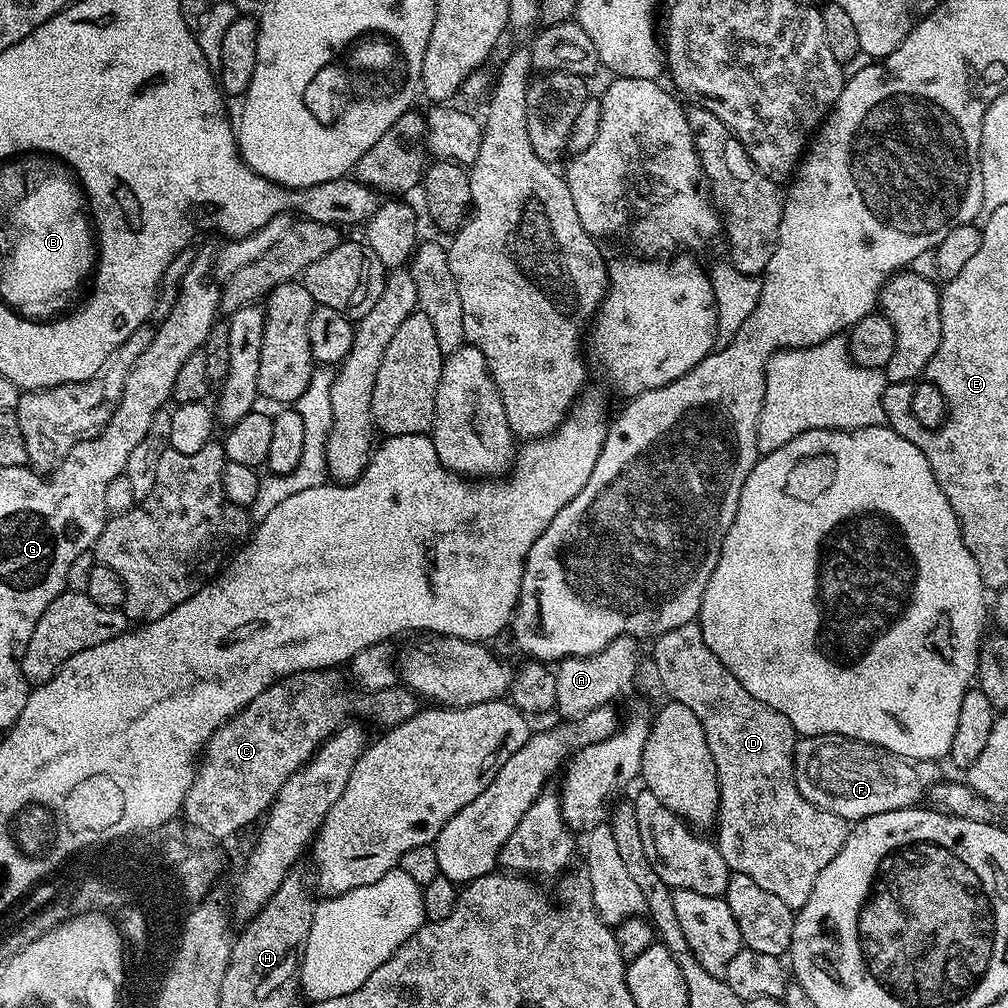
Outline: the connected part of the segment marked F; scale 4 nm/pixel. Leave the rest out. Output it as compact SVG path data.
M805 736L797 739L792 761L794 778L801 794L815 808L838 814L849 822L864 820L874 814L886 814L890 810L915 808L941 779L935 760L907 760L905 756L888 752L876 744L863 744L861 740L850 740L843 736Z

